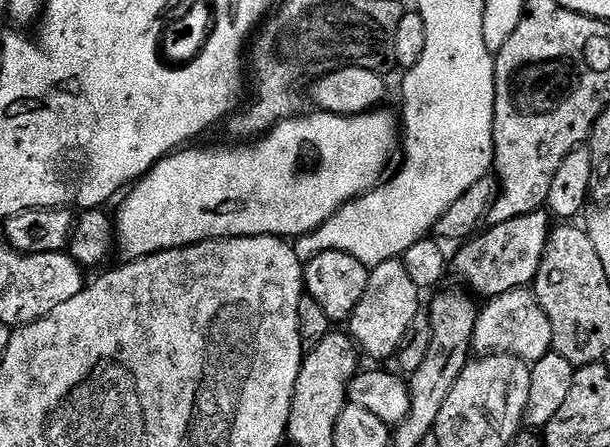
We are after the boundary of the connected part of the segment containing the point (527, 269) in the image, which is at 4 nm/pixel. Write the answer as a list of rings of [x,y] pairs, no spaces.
[[[539,211],[508,219],[508,223],[490,225],[485,231],[465,242],[455,257],[453,255],[452,273],[454,271],[463,281],[459,282],[471,294],[482,299],[493,299],[508,291],[533,286],[550,242],[550,221],[552,222],[552,217],[549,212]]]

